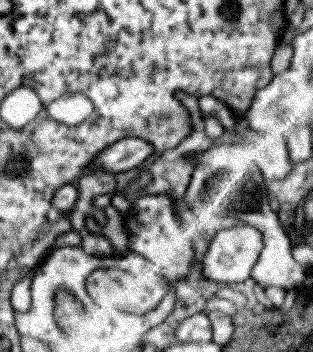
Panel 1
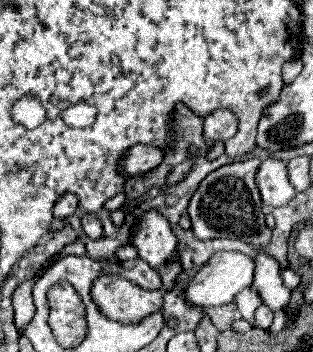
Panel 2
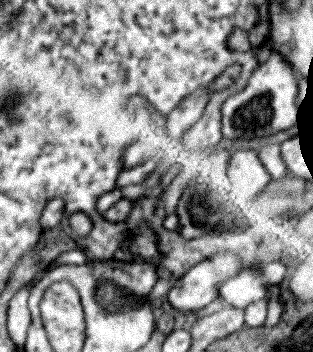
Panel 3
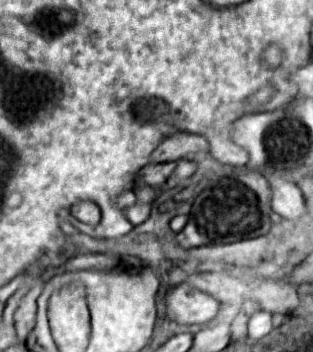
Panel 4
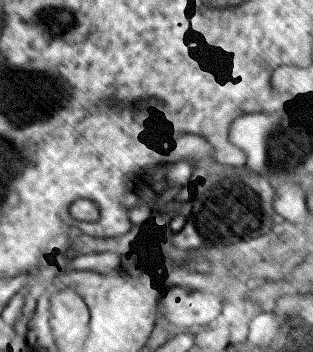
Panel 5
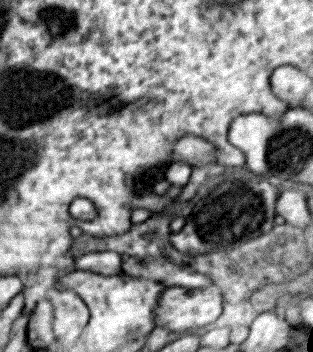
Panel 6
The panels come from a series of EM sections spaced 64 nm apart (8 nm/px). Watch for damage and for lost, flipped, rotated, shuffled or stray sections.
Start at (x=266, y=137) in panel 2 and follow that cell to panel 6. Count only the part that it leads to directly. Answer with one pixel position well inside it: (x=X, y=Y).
(x=300, y=146)

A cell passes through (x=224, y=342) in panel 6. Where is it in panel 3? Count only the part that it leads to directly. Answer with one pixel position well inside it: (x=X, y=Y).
(x=227, y=322)

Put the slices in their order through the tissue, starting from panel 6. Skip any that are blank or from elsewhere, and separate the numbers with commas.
6, 5, 4, 3, 2, 1

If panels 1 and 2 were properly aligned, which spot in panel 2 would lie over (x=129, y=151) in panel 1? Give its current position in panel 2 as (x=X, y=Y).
(x=134, y=158)

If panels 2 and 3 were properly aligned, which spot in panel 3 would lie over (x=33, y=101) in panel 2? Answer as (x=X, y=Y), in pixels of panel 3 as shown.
(x=16, y=106)

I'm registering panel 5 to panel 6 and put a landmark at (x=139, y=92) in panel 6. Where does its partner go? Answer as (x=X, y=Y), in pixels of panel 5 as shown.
(x=139, y=92)

